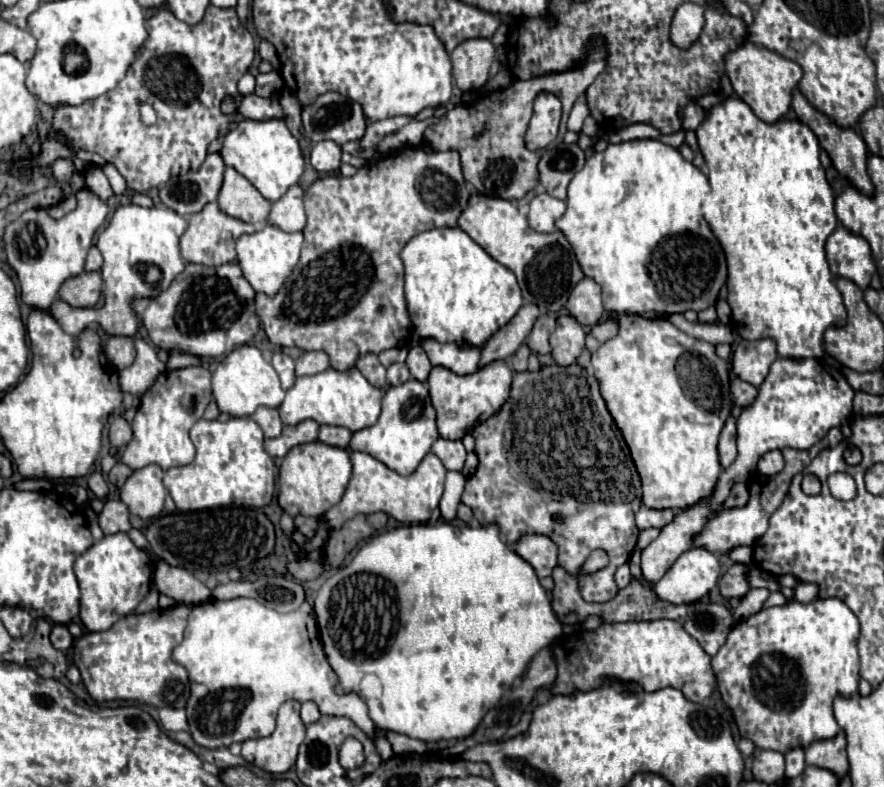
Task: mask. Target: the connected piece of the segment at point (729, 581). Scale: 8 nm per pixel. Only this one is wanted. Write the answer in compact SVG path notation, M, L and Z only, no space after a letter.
M734 564L734 566L722 576L722 580L720 580L720 584L718 584L718 586L720 586L720 594L722 594L724 598L744 598L746 592L750 590L744 574L746 574L746 566L744 566L744 564Z

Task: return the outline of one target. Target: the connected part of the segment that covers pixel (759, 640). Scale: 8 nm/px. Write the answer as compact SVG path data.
M816 598L810 604L798 604L794 600L788 600L784 606L760 610L758 614L754 614L754 616L738 622L730 630L726 644L712 658L712 668L714 668L716 680L718 680L718 690L722 694L722 700L732 708L734 720L736 720L738 730L740 730L740 736L752 740L756 744L756 748L760 748L760 750L776 750L776 752L782 752L782 754L790 752L794 748L808 748L812 742L818 742L818 740L830 740L830 738L834 738L840 732L840 726L836 724L834 712L832 712L834 698L836 696L846 696L846 698L848 696L858 696L858 680L860 680L860 674L858 674L860 664L858 664L858 648L856 648L858 630L860 630L860 626L858 626L858 618L854 616L854 612L842 600L836 600L836 598L826 598L826 600Z

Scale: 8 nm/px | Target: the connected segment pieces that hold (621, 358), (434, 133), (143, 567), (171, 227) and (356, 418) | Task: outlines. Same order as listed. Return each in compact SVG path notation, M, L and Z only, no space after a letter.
M620 316L620 332L616 338L604 342L598 352L592 354L592 366L594 366L594 376L596 380L600 382L600 392L602 392L602 398L612 414L612 418L616 420L616 426L620 428L628 448L630 448L630 454L632 454L632 460L636 464L636 470L640 474L640 480L642 484L642 504L646 508L654 508L654 510L664 510L664 508L674 508L674 510L688 510L692 506L696 506L700 500L704 498L710 498L714 494L714 488L716 488L716 482L718 482L718 476L722 472L722 466L720 466L720 458L718 458L718 436L720 436L720 430L732 410L732 398L730 398L730 386L728 386L728 364L726 360L718 358L716 352L714 352L714 346L708 344L708 342L702 342L702 340L694 340L694 338L688 338L686 334L682 334L672 322L668 320L646 320L646 318L640 318L640 316Z
M596 44L588 56L588 60L584 60L584 64L580 64L580 68L576 68L576 72L562 72L556 76L538 76L536 80L516 80L512 82L508 88L504 90L496 90L488 96L484 96L480 102L476 102L474 106L454 106L452 110L448 110L436 124L428 126L424 130L424 138L430 144L430 148L434 152L442 152L442 150L456 150L460 154L460 162L462 162L462 170L464 170L464 178L466 182L470 182L478 194L482 196L490 196L490 198L504 198L504 200L520 200L526 196L526 192L530 192L536 184L538 184L538 170L536 164L540 160L540 152L530 152L524 146L524 132L526 126L530 122L532 116L532 104L536 100L536 96L540 92L550 92L554 96L558 96L562 100L562 128L564 122L568 120L570 108L572 104L586 92L588 84L592 84L592 80L604 70L606 64L606 54L602 50L600 44Z
M126 532L94 542L76 558L74 572L80 582L80 620L88 632L104 632L122 616L132 614L152 584L152 562L144 550L132 544Z
M157 203L152 208L130 204L120 206L110 224L97 236L96 246L104 258L102 280L104 280L104 306L96 310L98 324L108 336L128 336L134 338L138 330L138 318L132 312L132 298L156 296L184 270L184 260L180 256L180 236L188 228L188 222L172 212L170 208L160 208Z
M328 368L328 372L320 372L316 376L296 378L296 384L286 390L286 398L278 410L284 426L296 426L304 420L314 420L318 424L344 426L350 432L356 432L376 424L380 416L380 400L382 392L374 388L356 368L348 372L336 372Z

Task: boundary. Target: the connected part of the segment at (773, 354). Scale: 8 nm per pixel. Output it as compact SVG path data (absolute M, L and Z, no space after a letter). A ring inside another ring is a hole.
M772 338L764 340L742 340L736 344L732 354L732 370L738 378L752 386L760 386L768 374L770 364L778 358L776 344Z

